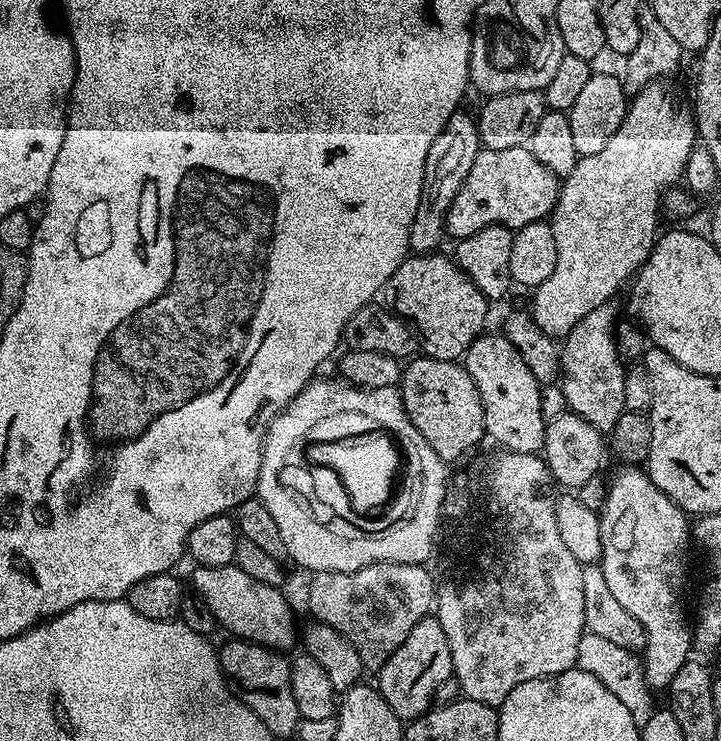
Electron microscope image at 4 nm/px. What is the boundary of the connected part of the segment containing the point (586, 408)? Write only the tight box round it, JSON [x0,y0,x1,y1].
[560,303,626,433]

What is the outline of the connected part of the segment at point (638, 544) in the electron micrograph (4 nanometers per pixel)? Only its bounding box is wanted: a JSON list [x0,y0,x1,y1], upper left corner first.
[598,466,694,682]

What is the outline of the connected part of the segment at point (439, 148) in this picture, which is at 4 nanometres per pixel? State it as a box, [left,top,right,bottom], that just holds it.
[409,110,481,254]

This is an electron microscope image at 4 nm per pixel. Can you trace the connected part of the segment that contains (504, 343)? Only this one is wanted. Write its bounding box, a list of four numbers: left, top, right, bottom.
[462,334,544,453]

